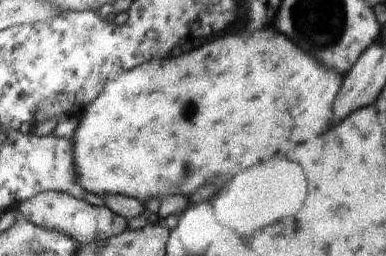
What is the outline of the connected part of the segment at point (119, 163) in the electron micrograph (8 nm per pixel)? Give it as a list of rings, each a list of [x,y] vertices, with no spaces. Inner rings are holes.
[[[263,28],[245,36],[219,36],[215,40],[205,42],[201,48],[191,50],[183,56],[167,56],[167,58],[151,58],[151,61],[145,62],[129,71],[122,71],[117,74],[114,80],[111,80],[102,90],[96,100],[89,104],[89,107],[83,111],[79,118],[79,125],[75,130],[71,140],[73,142],[73,161],[76,167],[76,181],[87,192],[103,196],[105,194],[124,195],[143,201],[148,197],[157,196],[157,194],[191,194],[193,190],[197,190],[199,186],[211,182],[211,184],[221,184],[229,182],[231,176],[243,168],[253,166],[257,160],[265,160],[265,158],[273,158],[279,152],[291,152],[297,146],[297,130],[305,130],[307,138],[317,138],[321,136],[333,122],[333,102],[335,96],[340,90],[345,74],[335,74],[325,66],[319,66],[313,58],[309,58],[301,48],[297,48],[289,38],[285,38],[281,32]],[[273,54],[277,54],[279,62],[285,62],[287,67],[277,66],[277,62],[273,64]]]

